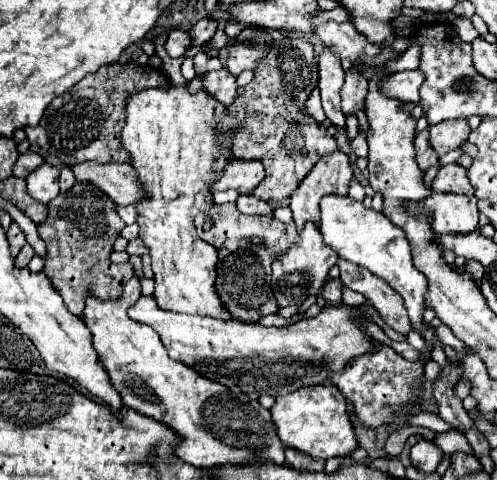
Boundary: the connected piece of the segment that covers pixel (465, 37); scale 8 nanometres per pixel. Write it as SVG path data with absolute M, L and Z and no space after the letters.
M456 17L452 25L454 25L456 33L462 37L462 41L466 41L466 43L472 43L478 37L478 31L472 27L470 19L466 19L466 17Z

